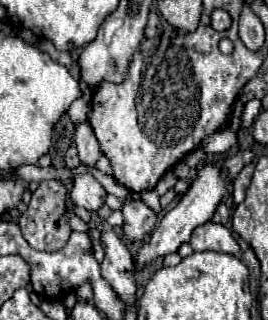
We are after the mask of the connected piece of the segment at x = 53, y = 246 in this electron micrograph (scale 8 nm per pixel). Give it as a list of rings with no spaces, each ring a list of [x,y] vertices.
[[[59,179],[41,181],[39,187],[33,191],[33,199],[31,199],[27,211],[19,217],[19,227],[23,231],[23,237],[27,239],[27,243],[33,249],[59,251],[67,245],[71,227],[69,227],[69,221],[65,219],[65,211],[67,211],[65,199],[67,199],[67,187]]]

